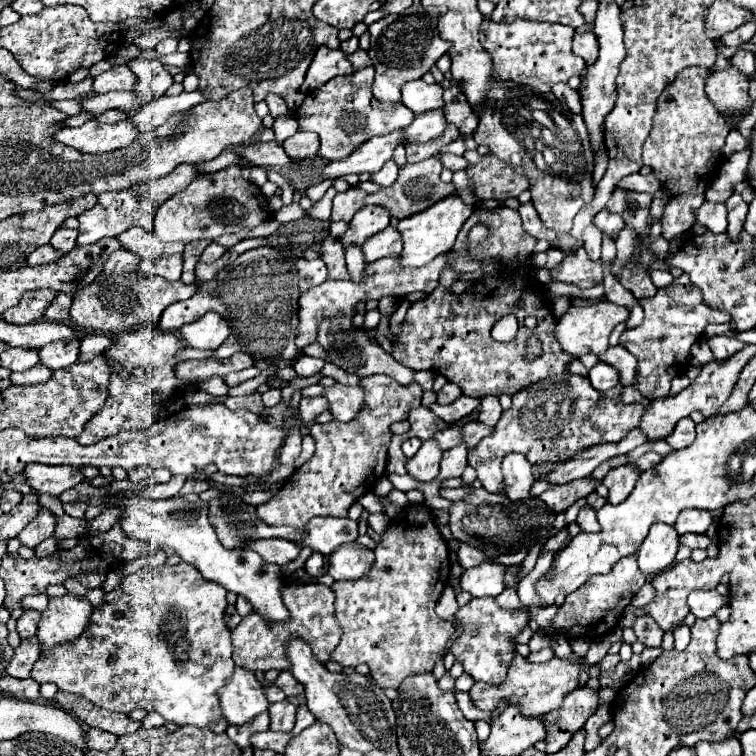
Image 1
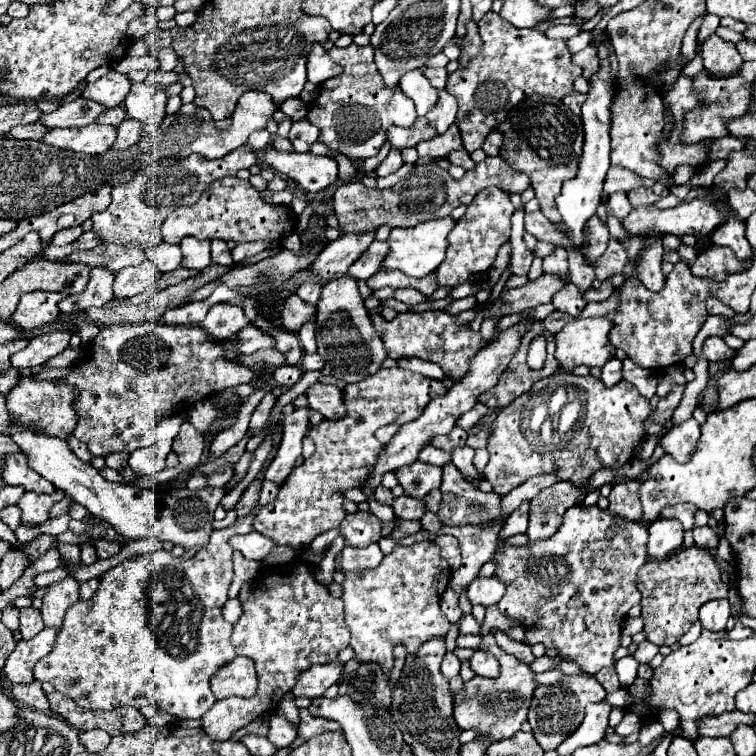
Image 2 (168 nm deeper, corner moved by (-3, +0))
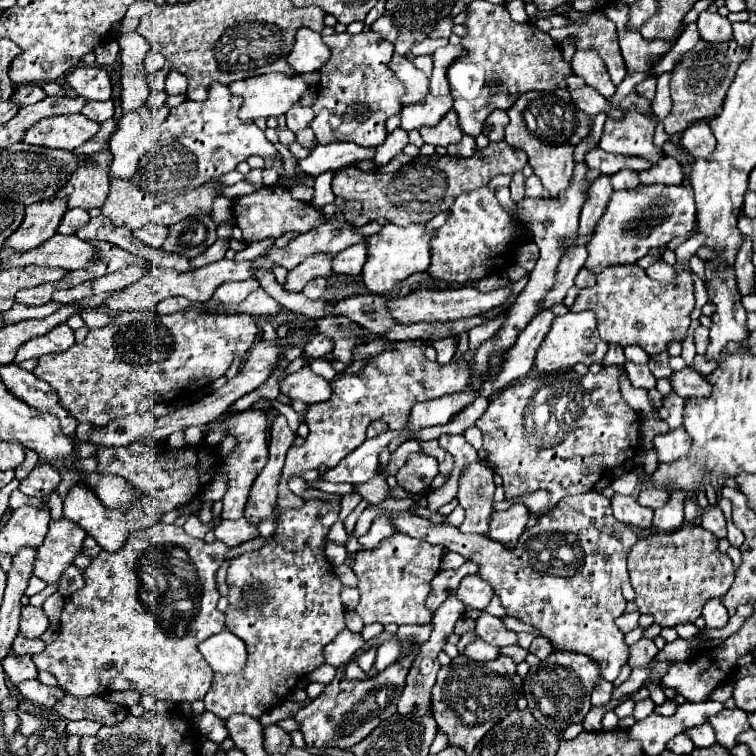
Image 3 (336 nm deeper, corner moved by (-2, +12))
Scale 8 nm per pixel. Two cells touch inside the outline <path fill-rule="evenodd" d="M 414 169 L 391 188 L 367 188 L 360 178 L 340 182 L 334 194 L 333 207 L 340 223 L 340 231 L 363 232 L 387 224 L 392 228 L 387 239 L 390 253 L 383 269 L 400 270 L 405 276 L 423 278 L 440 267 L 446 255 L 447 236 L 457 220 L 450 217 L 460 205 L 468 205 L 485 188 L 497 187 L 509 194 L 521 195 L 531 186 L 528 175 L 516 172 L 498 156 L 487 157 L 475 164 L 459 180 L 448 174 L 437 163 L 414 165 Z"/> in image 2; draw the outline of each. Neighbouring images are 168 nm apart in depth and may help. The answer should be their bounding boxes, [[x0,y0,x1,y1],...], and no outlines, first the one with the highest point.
[[333,156,531,232],[383,217,457,278]]

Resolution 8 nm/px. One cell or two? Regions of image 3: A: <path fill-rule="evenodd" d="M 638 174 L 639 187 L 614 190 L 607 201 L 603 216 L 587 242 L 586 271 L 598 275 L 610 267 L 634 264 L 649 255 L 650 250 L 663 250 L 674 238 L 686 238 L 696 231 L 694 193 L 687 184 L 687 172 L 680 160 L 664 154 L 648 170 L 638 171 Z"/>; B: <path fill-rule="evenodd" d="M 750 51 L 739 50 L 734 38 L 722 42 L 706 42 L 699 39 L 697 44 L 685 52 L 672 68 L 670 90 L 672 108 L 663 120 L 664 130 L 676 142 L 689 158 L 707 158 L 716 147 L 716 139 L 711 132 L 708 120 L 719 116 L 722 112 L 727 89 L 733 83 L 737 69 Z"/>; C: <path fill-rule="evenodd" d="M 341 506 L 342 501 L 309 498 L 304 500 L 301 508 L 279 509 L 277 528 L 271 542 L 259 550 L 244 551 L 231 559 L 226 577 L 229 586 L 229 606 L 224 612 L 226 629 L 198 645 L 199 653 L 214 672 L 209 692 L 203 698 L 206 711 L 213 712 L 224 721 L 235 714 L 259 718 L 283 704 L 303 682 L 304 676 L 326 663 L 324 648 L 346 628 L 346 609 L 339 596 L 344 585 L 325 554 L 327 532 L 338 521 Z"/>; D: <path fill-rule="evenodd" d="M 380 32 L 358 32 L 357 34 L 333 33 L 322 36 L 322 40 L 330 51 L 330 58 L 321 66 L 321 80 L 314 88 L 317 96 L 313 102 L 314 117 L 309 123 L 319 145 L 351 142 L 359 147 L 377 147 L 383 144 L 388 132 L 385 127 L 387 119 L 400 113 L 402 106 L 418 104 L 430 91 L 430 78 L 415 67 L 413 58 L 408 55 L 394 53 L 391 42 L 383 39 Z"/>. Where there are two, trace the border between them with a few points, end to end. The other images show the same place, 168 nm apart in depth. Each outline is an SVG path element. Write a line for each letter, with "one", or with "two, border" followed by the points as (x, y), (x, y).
A: two, border (686, 182), (677, 184), (640, 183)
B: two, border (707, 120), (698, 119), (691, 123), (678, 138)
C: two, border (226, 629), (234, 633), (244, 644), (245, 665), (237, 672), (214, 673)
D: two, border (394, 53), (387, 66), (403, 85), (403, 92), (399, 97), (402, 105)

